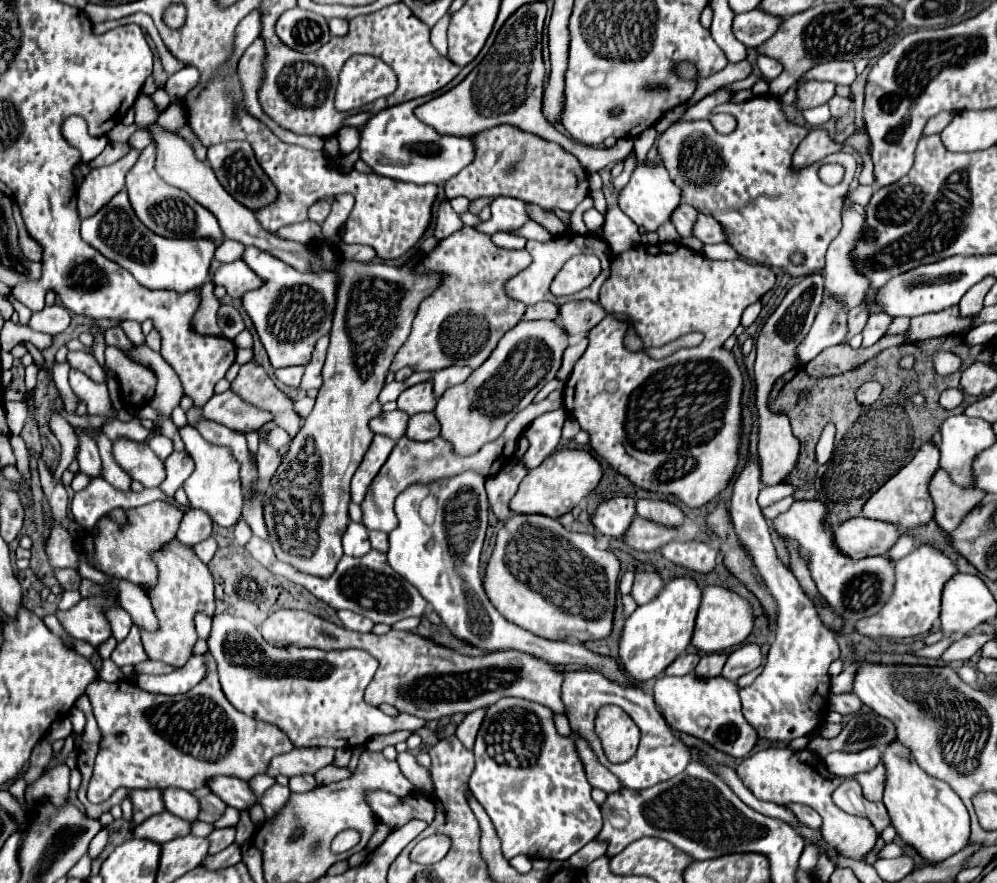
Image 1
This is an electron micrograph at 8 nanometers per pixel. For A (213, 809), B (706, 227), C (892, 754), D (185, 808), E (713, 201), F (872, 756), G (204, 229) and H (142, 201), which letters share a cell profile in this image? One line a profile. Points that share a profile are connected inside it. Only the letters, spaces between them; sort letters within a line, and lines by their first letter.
A
B
C
D
E
F
G H

